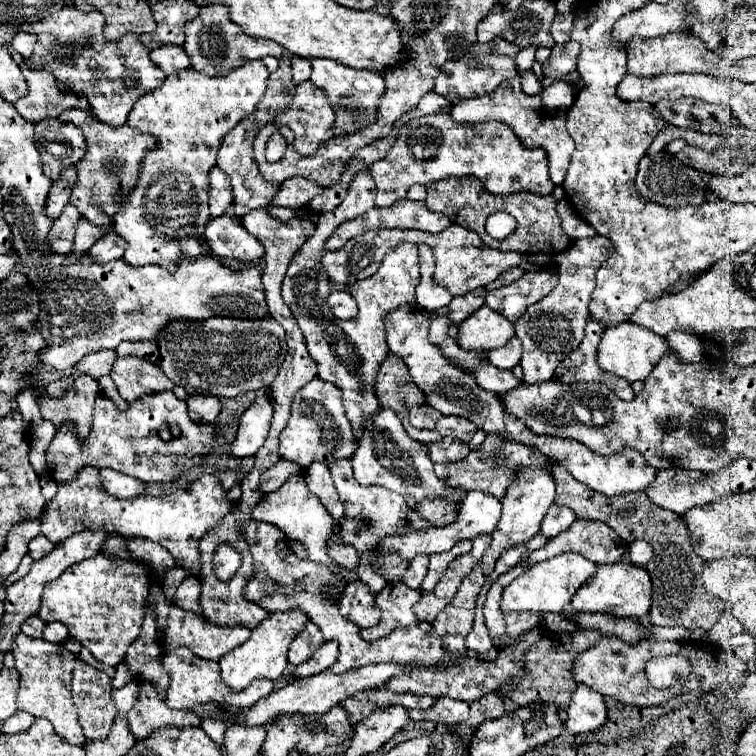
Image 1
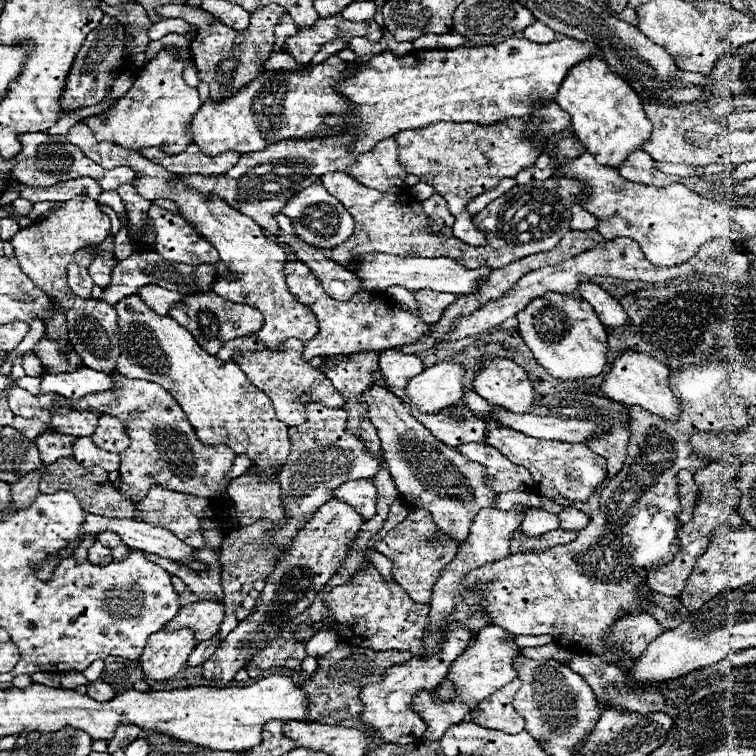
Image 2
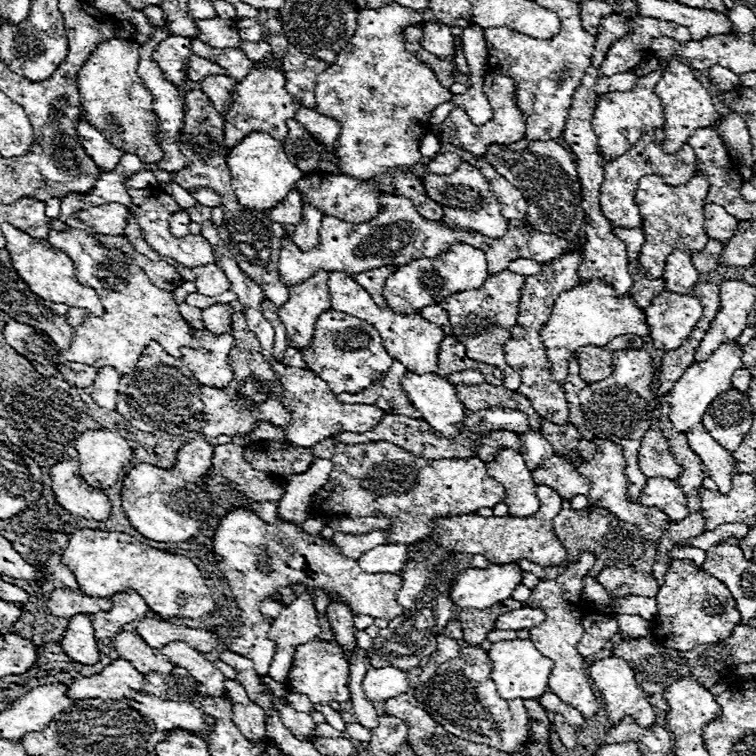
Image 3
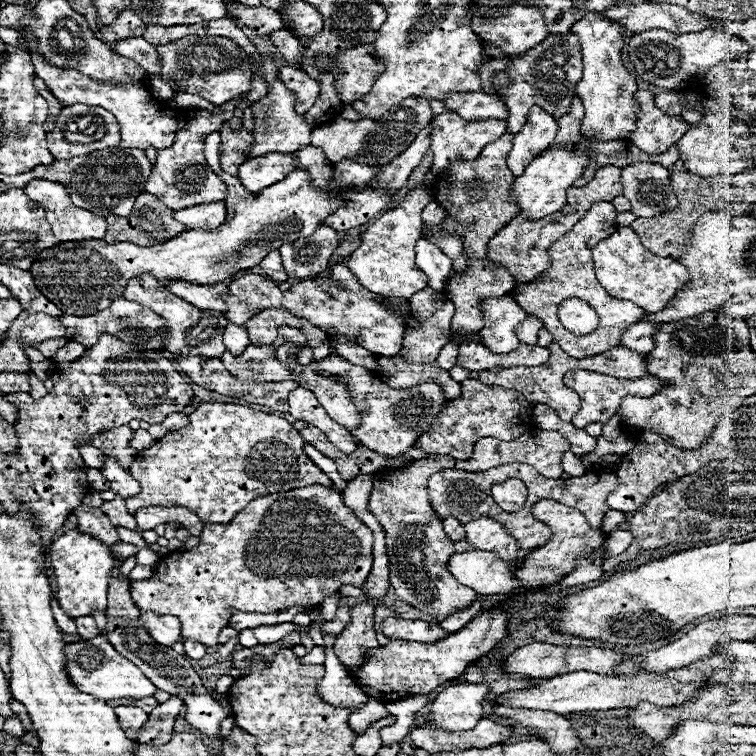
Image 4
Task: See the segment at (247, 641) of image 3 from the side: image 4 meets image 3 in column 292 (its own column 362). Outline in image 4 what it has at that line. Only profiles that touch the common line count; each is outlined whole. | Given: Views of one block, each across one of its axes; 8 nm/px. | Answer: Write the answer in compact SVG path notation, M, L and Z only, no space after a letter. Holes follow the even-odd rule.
M324 486L296 488L252 500L230 524L204 524L200 544L192 552L170 554L160 560L150 580L134 582L132 598L144 612L180 618L182 638L216 646L218 634L230 624L234 610L272 614L292 606L314 606L346 584L362 586L372 570L372 532L344 506L338 492Z

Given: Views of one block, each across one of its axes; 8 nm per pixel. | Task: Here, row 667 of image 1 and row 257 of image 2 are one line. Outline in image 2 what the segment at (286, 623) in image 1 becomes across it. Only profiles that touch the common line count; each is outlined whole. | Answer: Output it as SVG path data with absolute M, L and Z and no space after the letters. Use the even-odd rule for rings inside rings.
M82 122L74 124L70 132L66 134L66 138L74 146L78 146L88 158L92 158L104 168L130 166L136 172L136 182L132 182L132 186L136 186L140 196L148 200L172 198L180 206L180 212L184 214L184 218L198 228L200 236L220 252L220 260L224 262L224 266L232 274L236 274L234 280L218 278L212 290L230 302L248 304L262 312L264 326L254 334L254 338L262 342L268 350L280 350L282 344L290 338L310 342L318 334L318 320L314 312L288 292L286 276L284 276L284 264L288 258L286 258L284 248L268 240L264 230L250 216L240 214L238 210L230 208L220 198L208 200L206 196L196 194L194 190L188 190L188 186L174 182L174 176L168 174L168 170L160 170L160 166L152 166L152 162L148 162L146 158L140 158L138 150L126 150L122 146L116 146L114 142L96 142L94 134Z

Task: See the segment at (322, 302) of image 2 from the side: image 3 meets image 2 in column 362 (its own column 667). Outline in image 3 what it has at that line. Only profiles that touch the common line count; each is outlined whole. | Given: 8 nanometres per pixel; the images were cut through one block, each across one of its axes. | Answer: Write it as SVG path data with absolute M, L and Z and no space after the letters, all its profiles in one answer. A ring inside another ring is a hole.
M664 292L644 310L652 344L658 350L676 350L702 316L702 304L694 296Z

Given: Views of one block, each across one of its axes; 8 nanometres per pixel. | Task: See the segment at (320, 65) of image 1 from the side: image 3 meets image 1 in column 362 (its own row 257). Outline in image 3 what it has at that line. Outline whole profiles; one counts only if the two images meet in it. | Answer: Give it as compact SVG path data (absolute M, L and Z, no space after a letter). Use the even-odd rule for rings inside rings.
M104 172L96 186L88 190L86 194L70 194L62 200L62 210L60 210L60 220L68 224L64 232L50 232L46 240L56 248L66 252L74 266L76 266L76 278L80 284L92 286L104 304L106 314L102 318L94 314L84 314L84 312L68 312L68 324L74 326L74 340L68 350L62 352L62 358L70 362L82 362L88 366L112 366L116 368L122 376L130 374L142 354L142 350L148 346L150 340L156 340L162 344L162 348L172 354L174 358L180 358L180 348L182 346L198 346L192 328L184 322L180 316L178 304L174 300L172 292L160 290L154 286L146 272L138 268L130 258L126 258L122 252L108 250L98 246L94 242L94 230L74 218L76 210L84 210L88 206L98 206L106 202L120 202L120 204L130 204L130 194L124 188L124 180L134 174L134 172Z

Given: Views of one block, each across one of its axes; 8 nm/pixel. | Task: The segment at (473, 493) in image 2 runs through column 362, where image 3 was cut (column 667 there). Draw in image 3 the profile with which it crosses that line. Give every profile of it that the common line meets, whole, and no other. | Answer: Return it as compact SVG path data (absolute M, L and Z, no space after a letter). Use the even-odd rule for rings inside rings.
M728 342L728 344L722 344L706 362L692 364L692 366L682 374L682 378L680 378L680 380L672 386L672 390L664 396L666 402L670 404L670 414L668 417L676 431L679 432L679 428L690 428L694 424L701 422L708 404L710 404L718 394L722 394L724 390L732 388L732 372L738 370L738 368L742 368L740 356L742 356L742 348L738 348L734 342Z

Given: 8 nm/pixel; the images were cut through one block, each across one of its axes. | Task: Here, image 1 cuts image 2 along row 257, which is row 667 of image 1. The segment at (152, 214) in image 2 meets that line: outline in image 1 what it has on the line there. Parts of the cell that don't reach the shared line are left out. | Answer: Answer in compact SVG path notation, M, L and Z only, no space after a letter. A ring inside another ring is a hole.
M162 646L160 664L170 676L170 686L166 690L166 700L164 702L172 710L196 712L196 706L200 706L200 704L216 704L220 708L228 708L228 706L250 708L256 700L268 696L274 690L274 682L272 680L256 680L244 692L232 692L230 688L224 688L224 684L220 680L218 662L198 658L198 656L194 656L188 650L190 648L180 648L180 646L178 648L166 648L166 646Z

